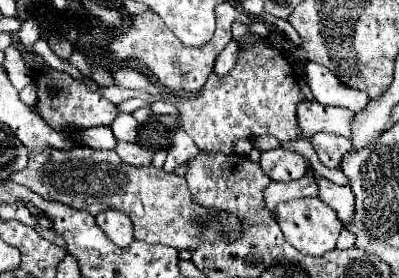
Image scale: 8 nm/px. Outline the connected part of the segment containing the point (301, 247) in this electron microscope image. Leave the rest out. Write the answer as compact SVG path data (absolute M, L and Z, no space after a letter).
M317 198L281 202L277 206L275 222L279 224L281 232L285 234L285 240L291 246L295 246L299 252L309 254L309 256L323 256L325 252L331 252L337 244L339 232L343 230L341 220L337 220L337 212L333 212L333 208L329 208L323 200L317 200Z

